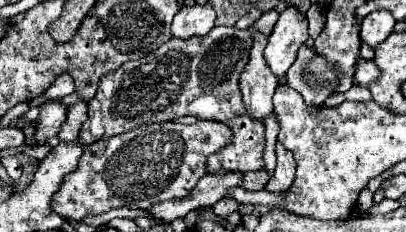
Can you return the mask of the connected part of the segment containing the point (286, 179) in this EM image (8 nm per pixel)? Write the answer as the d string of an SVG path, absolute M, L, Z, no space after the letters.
M276 144L276 170L270 178L270 182L266 184L266 190L270 192L286 192L292 182L294 182L294 172L296 172L296 162L294 162L294 154L290 150L286 150L282 144Z

